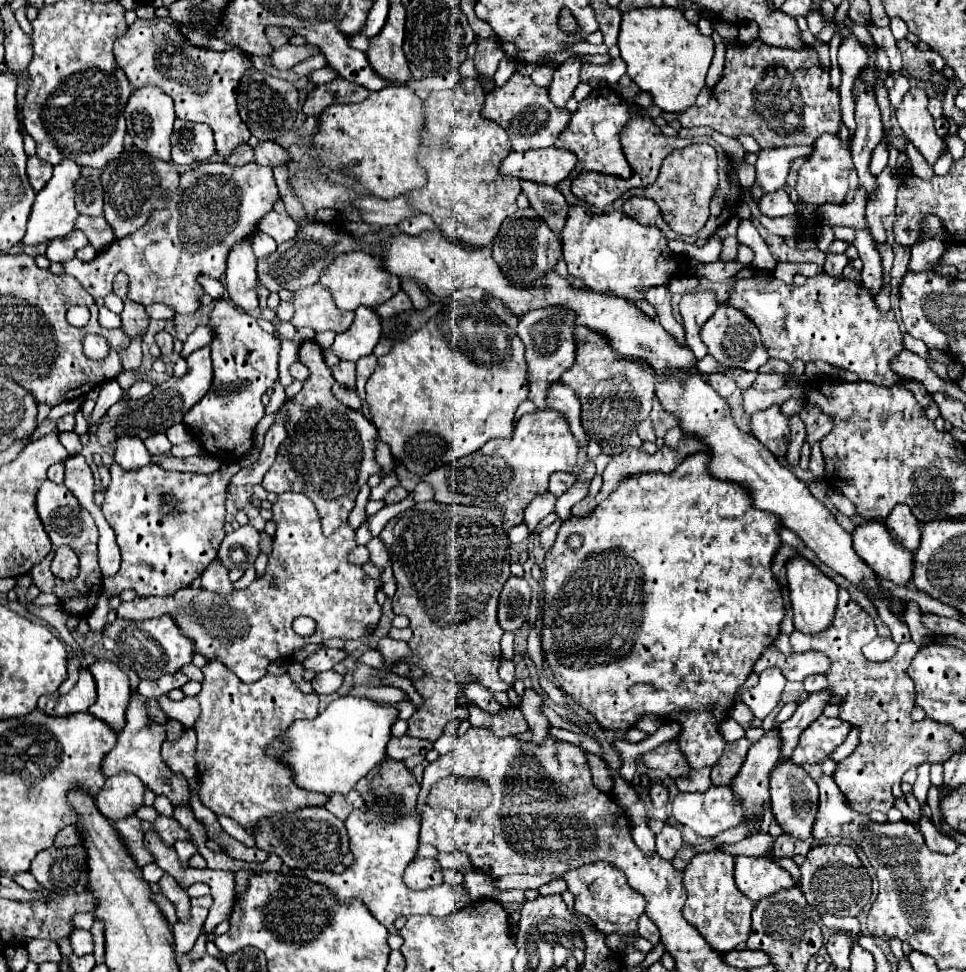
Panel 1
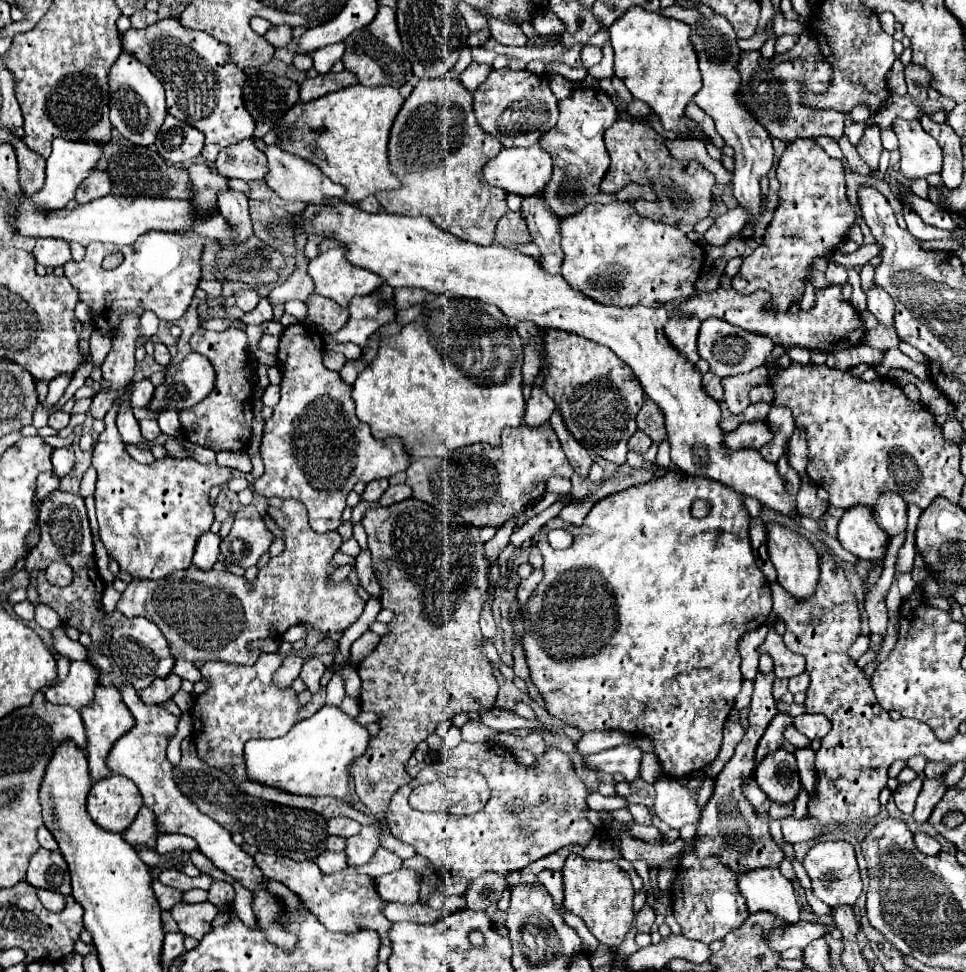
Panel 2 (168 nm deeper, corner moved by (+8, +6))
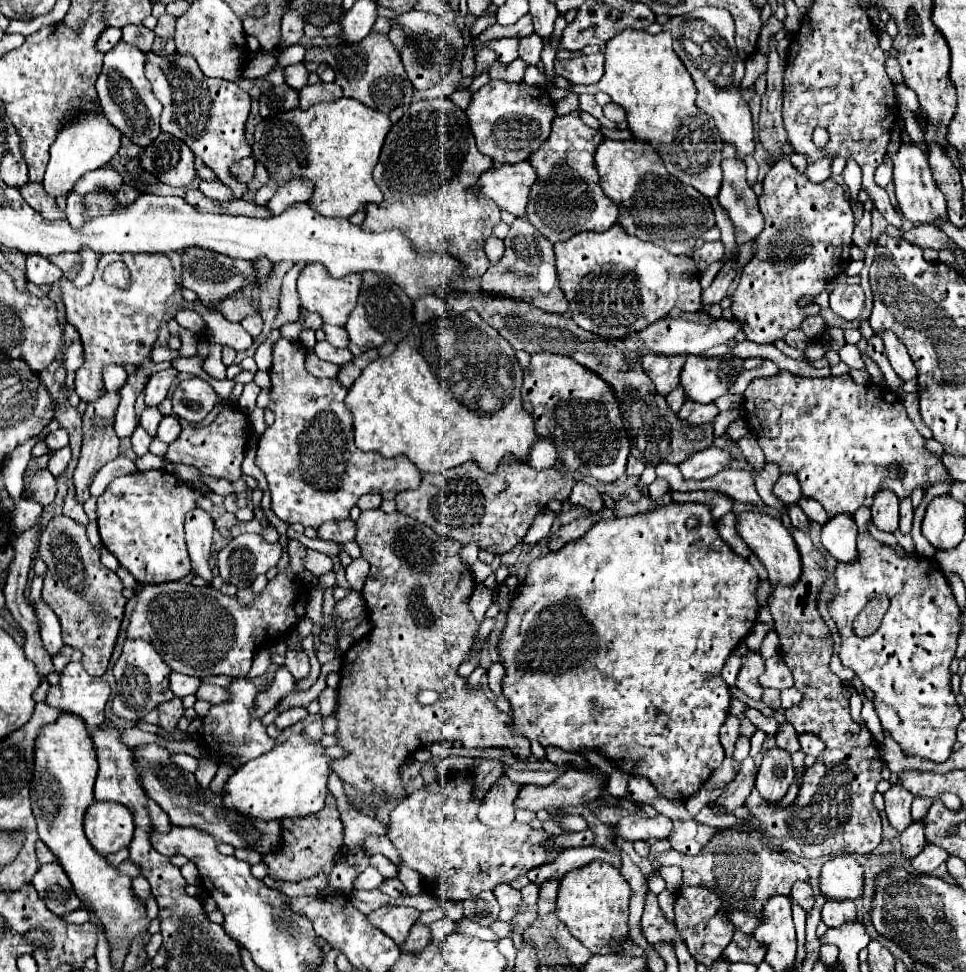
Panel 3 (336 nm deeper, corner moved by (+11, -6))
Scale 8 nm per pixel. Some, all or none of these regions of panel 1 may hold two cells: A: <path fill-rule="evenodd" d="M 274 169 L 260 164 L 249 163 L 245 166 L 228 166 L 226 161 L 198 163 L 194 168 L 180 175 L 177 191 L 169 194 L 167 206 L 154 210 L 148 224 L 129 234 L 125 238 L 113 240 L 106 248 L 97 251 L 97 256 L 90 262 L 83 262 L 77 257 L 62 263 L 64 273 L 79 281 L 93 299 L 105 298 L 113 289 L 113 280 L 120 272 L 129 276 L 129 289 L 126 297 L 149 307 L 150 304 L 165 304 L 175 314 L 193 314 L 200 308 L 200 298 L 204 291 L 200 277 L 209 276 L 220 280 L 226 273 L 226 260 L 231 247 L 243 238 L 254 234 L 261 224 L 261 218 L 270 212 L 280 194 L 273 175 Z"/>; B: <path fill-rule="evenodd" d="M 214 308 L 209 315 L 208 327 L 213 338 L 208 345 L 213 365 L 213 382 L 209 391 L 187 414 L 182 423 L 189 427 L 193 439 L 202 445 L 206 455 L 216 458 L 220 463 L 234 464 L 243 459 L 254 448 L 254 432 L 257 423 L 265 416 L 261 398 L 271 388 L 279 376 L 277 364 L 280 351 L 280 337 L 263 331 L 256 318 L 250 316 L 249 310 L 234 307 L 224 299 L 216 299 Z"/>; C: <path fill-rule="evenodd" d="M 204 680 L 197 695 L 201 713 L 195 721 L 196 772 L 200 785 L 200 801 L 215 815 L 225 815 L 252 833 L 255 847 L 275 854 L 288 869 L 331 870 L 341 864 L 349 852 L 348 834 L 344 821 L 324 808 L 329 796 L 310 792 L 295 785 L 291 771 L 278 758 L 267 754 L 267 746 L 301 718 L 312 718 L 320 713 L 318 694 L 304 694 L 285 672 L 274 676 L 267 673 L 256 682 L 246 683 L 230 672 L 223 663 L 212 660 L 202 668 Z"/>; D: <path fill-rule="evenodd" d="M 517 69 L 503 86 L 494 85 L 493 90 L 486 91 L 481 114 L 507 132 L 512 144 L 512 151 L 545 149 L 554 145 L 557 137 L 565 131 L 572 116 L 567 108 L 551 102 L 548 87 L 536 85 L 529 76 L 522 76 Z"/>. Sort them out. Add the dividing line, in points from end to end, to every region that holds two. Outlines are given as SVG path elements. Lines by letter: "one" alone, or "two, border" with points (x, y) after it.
A: one
B: one
C: two, border (323, 806), (310, 805), (291, 811), (270, 813), (262, 817), (251, 828), (252, 832)
D: one

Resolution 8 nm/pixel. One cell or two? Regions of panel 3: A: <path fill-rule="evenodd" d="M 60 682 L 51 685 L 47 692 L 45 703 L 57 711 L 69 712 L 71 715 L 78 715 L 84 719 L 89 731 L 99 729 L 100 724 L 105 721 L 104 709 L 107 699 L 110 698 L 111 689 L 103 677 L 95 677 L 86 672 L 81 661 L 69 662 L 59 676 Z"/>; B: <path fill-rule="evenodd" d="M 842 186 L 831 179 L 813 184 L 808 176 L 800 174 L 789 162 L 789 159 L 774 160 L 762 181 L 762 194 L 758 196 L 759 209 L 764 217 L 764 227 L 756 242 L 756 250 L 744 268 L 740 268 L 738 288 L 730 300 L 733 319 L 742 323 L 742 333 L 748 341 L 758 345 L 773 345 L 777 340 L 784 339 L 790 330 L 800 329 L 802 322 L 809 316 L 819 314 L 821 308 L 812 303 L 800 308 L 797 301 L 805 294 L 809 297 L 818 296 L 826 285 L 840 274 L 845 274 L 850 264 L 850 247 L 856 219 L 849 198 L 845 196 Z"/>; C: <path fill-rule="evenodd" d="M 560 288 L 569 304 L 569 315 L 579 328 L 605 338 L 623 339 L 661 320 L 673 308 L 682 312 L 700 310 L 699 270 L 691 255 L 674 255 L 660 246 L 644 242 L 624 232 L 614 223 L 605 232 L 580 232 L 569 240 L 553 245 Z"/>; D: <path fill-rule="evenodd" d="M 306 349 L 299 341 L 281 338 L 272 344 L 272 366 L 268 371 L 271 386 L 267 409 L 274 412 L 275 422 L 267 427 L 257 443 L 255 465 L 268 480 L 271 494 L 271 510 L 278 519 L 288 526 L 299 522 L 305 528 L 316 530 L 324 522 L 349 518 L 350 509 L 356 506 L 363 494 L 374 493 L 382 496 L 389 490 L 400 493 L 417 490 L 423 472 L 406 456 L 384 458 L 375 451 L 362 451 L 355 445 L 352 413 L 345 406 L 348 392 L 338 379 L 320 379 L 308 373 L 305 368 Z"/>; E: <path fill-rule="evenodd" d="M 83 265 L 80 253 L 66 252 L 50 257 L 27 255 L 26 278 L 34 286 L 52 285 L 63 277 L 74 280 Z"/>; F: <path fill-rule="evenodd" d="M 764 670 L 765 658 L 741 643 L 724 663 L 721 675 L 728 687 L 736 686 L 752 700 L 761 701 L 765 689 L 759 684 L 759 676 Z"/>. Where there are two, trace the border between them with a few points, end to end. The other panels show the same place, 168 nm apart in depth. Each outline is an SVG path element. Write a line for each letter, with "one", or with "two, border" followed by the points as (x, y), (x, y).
A: one
B: one
C: one
D: one
E: two, border (48, 257), (61, 271), (63, 276)
F: two, border (748, 648), (741, 656), (740, 667), (735, 678), (736, 685)

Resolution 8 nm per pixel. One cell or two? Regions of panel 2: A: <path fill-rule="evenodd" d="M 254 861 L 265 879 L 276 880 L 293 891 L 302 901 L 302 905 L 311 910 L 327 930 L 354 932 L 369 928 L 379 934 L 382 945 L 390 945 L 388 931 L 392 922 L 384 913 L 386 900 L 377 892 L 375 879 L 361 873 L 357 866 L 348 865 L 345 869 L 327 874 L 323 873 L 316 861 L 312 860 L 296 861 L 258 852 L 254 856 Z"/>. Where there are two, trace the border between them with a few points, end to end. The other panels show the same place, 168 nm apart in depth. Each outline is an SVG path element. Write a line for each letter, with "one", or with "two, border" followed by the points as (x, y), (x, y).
A: one

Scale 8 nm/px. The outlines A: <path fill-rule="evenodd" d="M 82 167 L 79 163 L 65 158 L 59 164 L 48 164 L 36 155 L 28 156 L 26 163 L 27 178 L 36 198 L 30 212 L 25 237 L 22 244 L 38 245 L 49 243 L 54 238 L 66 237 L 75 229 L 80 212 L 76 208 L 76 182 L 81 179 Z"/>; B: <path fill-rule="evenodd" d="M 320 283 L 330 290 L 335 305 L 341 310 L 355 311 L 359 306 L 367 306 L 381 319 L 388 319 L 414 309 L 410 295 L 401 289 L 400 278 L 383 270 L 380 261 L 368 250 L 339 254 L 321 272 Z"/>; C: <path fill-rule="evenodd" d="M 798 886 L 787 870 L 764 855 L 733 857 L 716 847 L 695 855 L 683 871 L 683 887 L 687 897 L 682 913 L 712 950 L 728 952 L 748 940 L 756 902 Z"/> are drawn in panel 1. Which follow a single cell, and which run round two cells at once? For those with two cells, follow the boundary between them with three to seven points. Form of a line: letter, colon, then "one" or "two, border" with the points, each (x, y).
A: two, border (54, 165), (50, 178), (38, 193)
B: two, border (402, 289), (399, 289), (374, 309)
C: two, border (735, 857), (733, 866), (734, 882), (755, 903)

